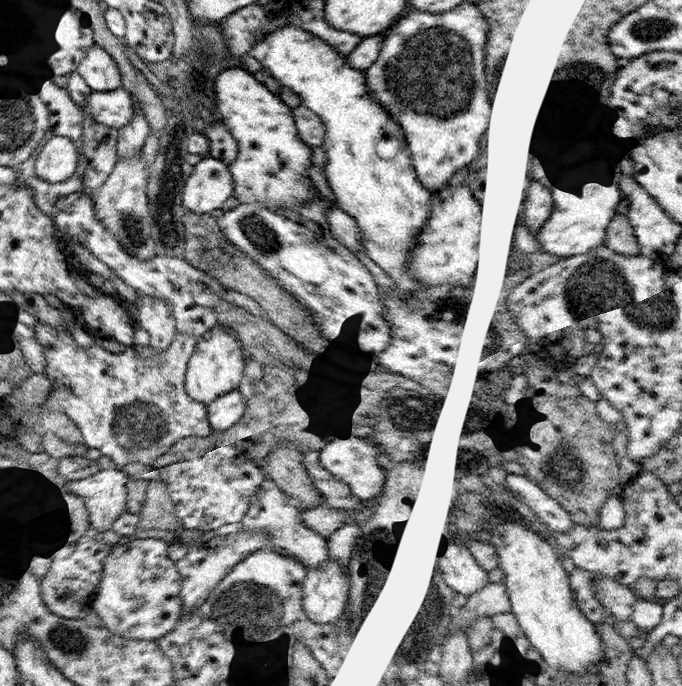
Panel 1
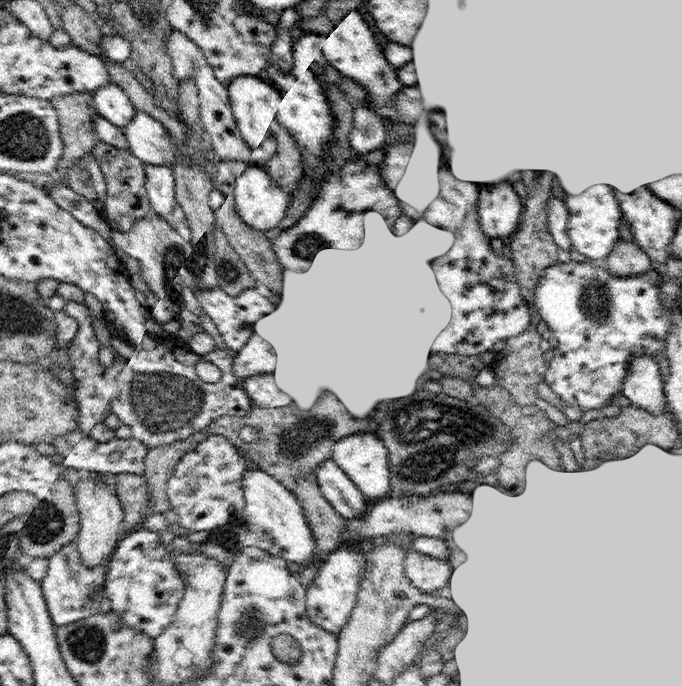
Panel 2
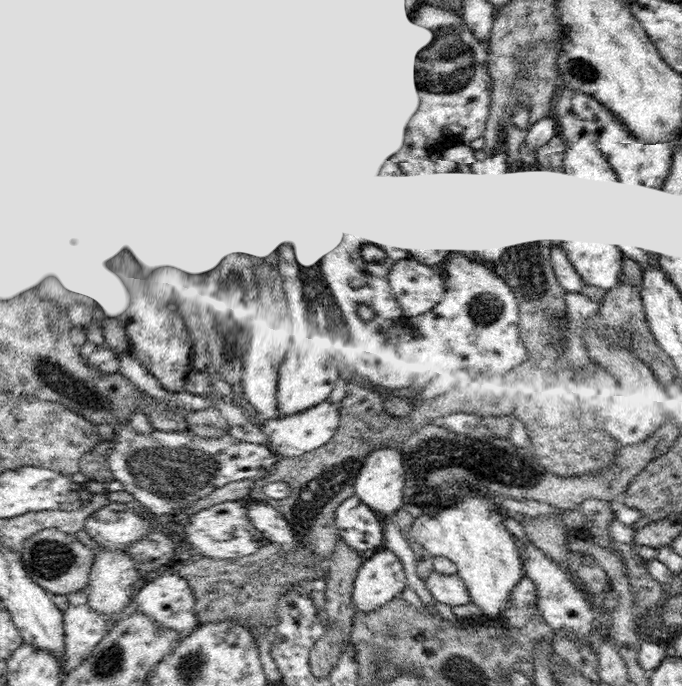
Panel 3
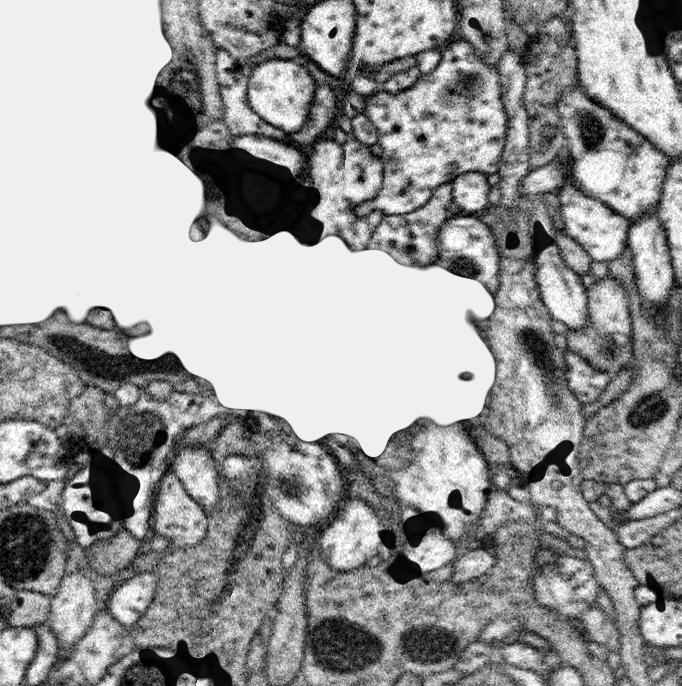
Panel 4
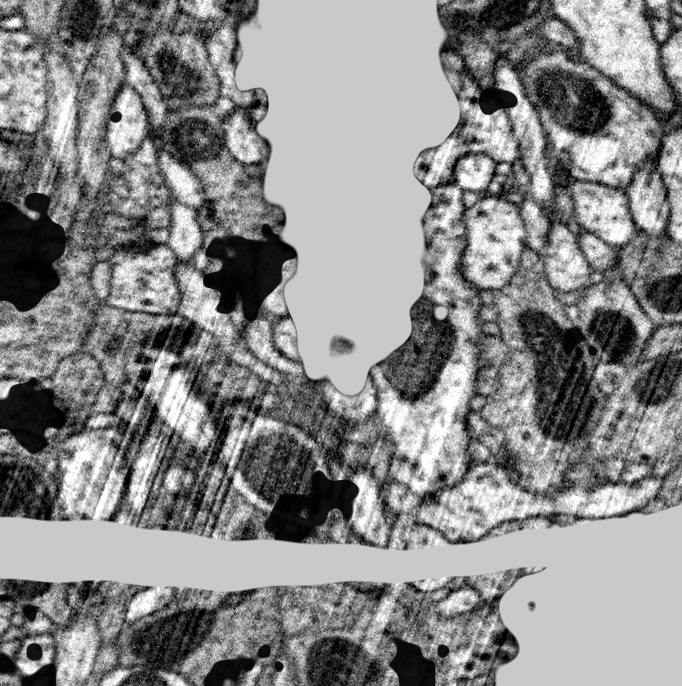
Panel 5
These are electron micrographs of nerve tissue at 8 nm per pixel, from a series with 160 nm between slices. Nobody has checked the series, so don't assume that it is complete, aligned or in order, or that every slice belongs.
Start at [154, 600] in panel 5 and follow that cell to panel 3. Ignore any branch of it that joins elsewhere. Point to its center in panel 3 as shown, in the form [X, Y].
[165, 597]

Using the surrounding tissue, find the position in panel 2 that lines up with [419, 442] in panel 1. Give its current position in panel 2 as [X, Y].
[420, 449]

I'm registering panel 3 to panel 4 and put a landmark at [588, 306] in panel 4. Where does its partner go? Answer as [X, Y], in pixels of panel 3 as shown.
[609, 335]

